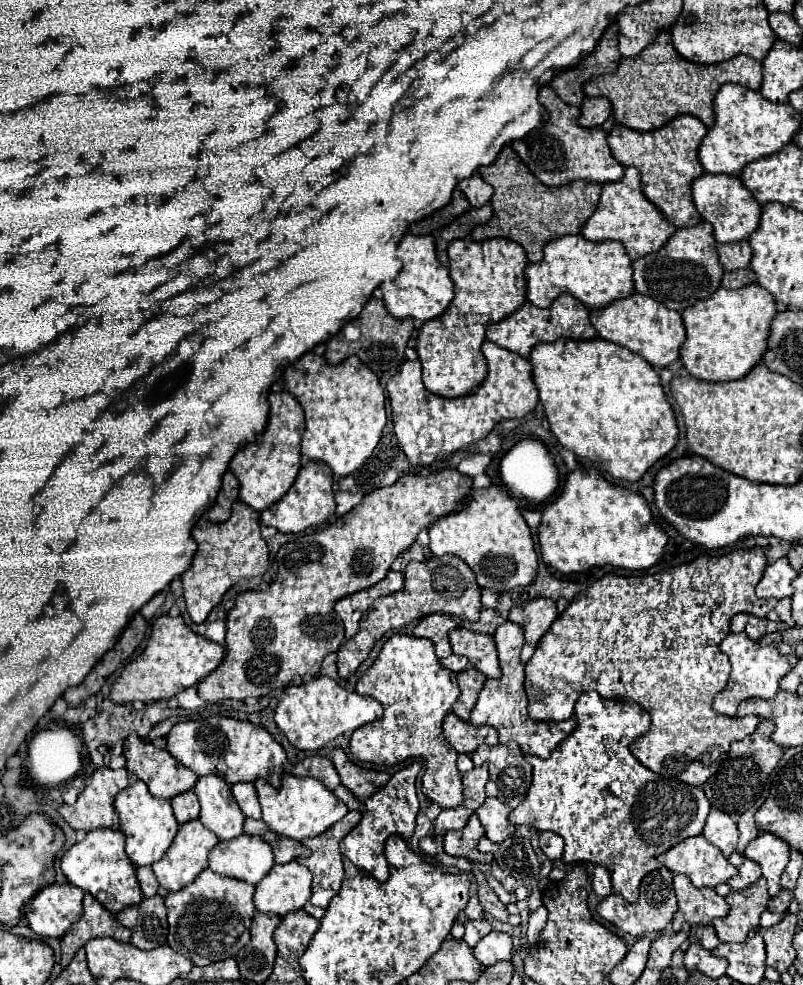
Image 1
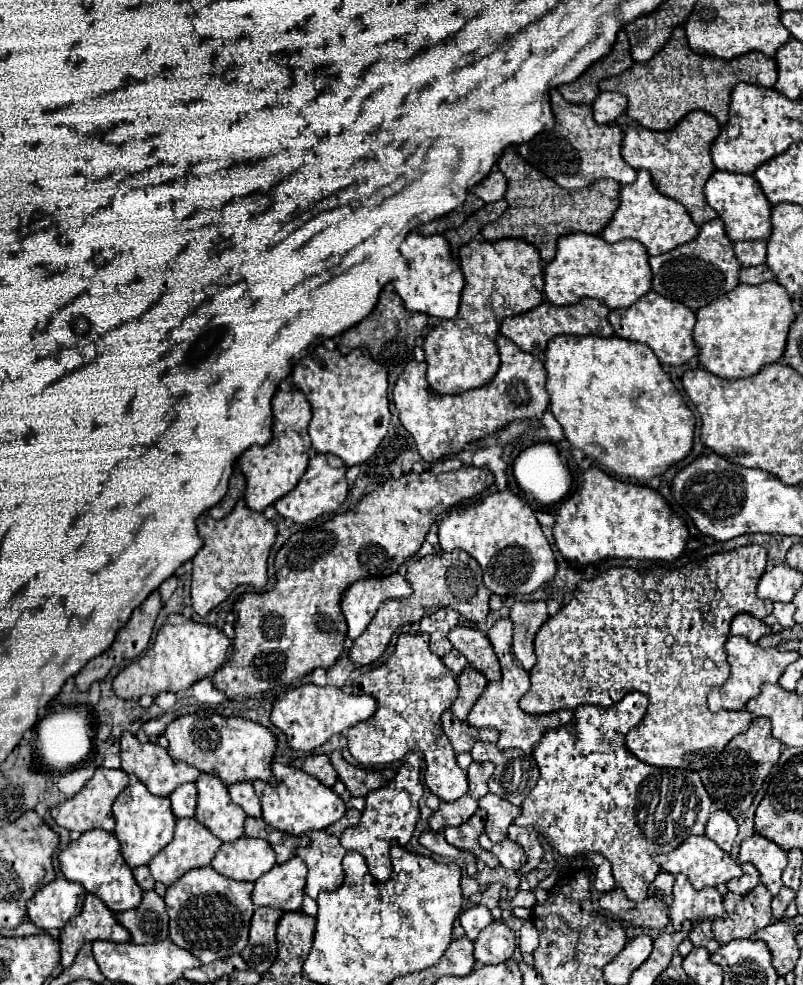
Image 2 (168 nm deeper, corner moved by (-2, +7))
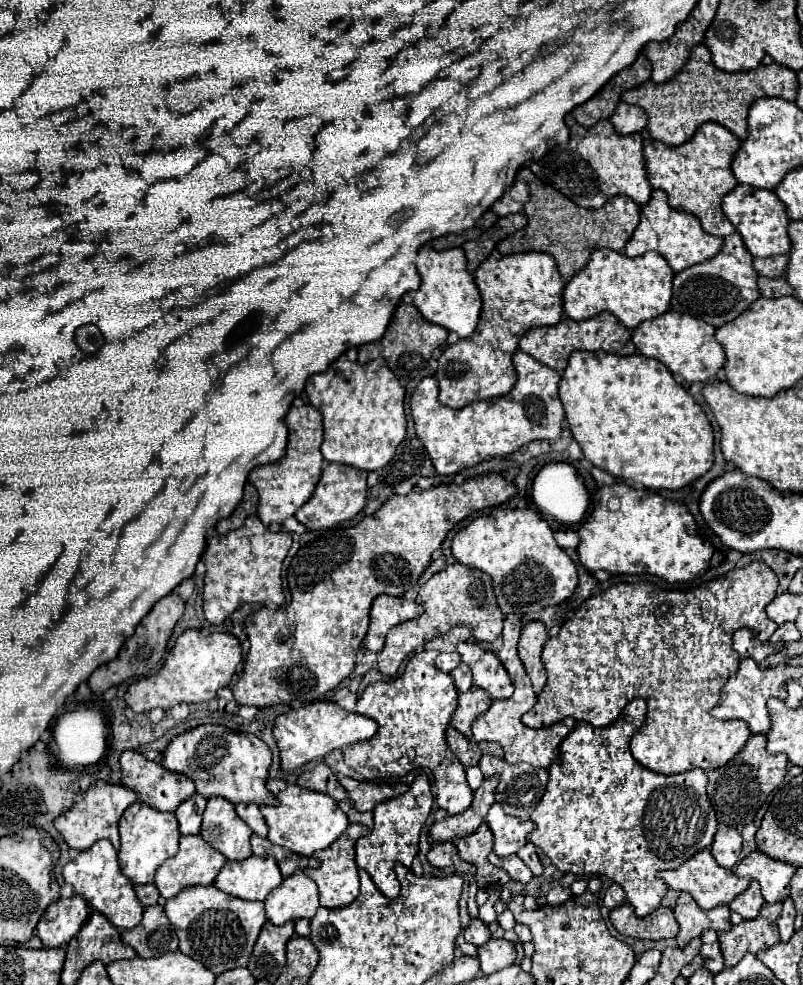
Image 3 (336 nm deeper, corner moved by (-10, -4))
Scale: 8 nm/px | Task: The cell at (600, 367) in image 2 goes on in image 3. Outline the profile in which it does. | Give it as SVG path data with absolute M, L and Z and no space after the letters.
M576 351L562 373L560 399L570 431L580 443L584 457L614 477L634 479L650 490L678 490L702 477L714 465L714 429L706 413L672 377L668 367L656 359L640 353L626 357L606 351Z

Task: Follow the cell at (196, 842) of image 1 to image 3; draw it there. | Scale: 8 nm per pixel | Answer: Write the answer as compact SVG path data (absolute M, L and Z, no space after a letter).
M188 835L188 837L180 837L180 849L174 857L170 857L168 861L164 861L154 877L154 885L158 887L160 895L164 899L172 899L174 895L178 895L184 887L194 887L194 885L212 885L216 875L220 873L220 869L224 867L226 857L222 853L216 853L200 835Z

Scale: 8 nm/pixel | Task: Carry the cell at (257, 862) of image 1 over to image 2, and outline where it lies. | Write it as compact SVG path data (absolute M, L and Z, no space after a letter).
M242 836L240 840L224 842L212 858L210 866L232 880L256 882L274 864L276 856L266 840L252 840Z

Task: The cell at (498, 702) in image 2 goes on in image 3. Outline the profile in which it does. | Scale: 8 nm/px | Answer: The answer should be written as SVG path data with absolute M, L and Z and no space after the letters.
M506 615L504 619L504 631L502 631L502 649L496 653L498 659L502 661L502 665L506 667L516 691L510 699L504 699L504 701L494 701L490 705L490 709L476 717L474 723L472 723L472 741L474 743L480 743L480 741L496 741L502 745L504 749L504 759L508 763L518 763L518 761L526 761L534 767L544 767L548 769L552 763L560 763L560 755L558 755L558 747L560 743L564 741L564 737L570 733L570 727L566 727L563 722L555 723L546 729L530 729L526 725L522 725L520 717L524 713L528 713L534 703L536 703L536 695L532 691L532 685L530 685L530 679L526 675L526 671L518 657L518 651L516 651L516 643L520 639L520 631L522 631L522 621L518 615Z

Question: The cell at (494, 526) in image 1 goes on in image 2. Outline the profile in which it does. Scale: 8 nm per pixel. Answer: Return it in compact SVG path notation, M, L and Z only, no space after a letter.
M510 490L494 492L464 510L452 508L440 520L438 540L444 552L460 548L478 560L484 572L484 584L500 596L530 594L542 584L548 584L556 574L554 552L544 538L530 504Z

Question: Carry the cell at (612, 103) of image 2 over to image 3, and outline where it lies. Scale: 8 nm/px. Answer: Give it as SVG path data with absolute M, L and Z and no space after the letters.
M620 103L614 111L614 115L610 117L610 121L614 123L614 129L618 135L630 135L630 133L638 133L646 127L648 115L644 109L636 107L636 105Z

